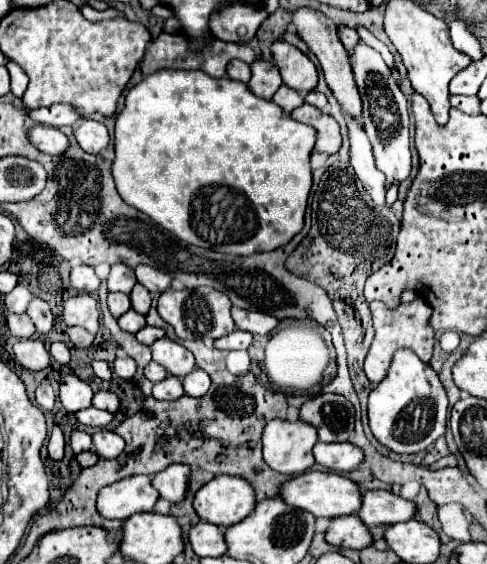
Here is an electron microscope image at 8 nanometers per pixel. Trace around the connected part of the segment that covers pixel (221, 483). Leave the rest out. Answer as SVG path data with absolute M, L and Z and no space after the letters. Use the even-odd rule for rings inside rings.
M216 475L194 495L196 513L218 527L230 527L256 509L256 493L244 477Z

